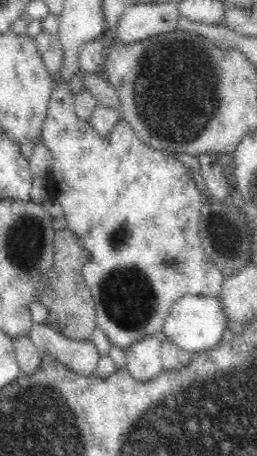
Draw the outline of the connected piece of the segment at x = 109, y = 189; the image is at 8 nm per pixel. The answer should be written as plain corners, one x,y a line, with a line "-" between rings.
60,69
57,73
52,74
52,94
50,95
47,117
43,124
42,133
42,143
49,148
54,159
49,189
51,189
51,193
55,193
54,200
61,204
61,210
63,210
62,220
65,223
67,234
76,239
80,249
85,252
85,256
87,257
86,263
82,268
82,277
94,300
96,327
107,334
113,346
120,347
124,350
132,343
141,341
143,337
161,333
171,309
182,297
187,295
219,296
221,289
223,289
224,278
212,263
211,259
205,254
201,246
199,228
197,227
201,191
199,191
195,180
191,176
193,173
191,173
189,166
185,166
179,162
173,154
155,149
143,143
133,133
132,127
123,119
116,123
117,128
111,131
107,137
102,138
95,134
93,128
91,128
91,124
87,121
81,121
77,117
74,108
75,93
72,92
69,85
70,79
68,79
68,77
62,77
62,75
60,75

